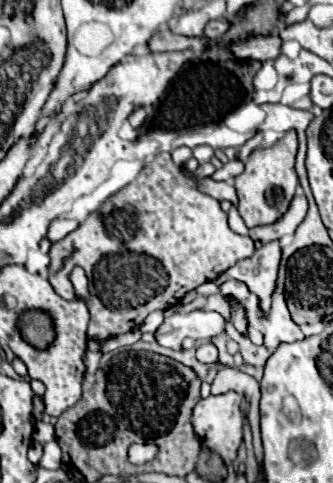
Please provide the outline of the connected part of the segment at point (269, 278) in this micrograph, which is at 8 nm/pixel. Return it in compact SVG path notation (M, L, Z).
M275 240L275 242L263 244L259 250L253 252L253 256L231 266L225 274L227 278L245 282L249 290L259 296L261 308L267 312L271 306L271 294L275 290L279 260L281 260L281 248L279 248L279 242Z

